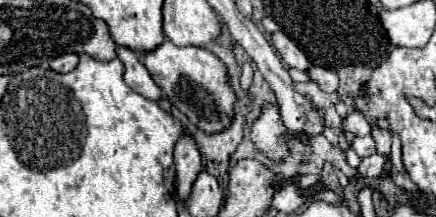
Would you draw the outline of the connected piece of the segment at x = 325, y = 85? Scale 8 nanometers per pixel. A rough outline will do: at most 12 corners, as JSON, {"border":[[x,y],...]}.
{"border":[[311,67],[307,73],[321,91],[335,93],[337,71]]}

